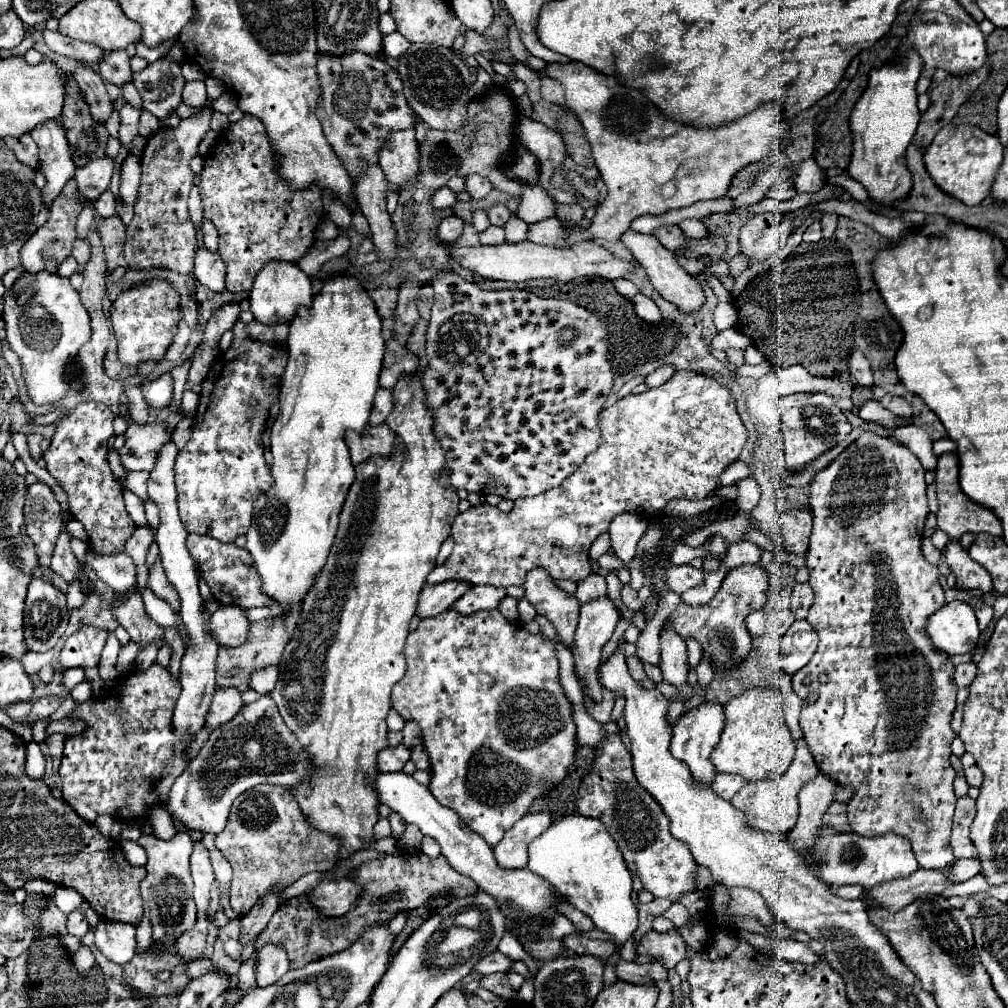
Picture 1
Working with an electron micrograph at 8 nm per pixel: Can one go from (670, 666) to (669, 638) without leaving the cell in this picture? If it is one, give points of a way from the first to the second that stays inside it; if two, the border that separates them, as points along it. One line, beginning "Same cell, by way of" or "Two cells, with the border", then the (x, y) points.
Same cell, by way of (671, 652)

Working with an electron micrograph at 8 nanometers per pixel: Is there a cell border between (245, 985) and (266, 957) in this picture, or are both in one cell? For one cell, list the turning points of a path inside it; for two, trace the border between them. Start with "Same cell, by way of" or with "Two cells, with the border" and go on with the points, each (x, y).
Two cells, with the border (254, 955), (254, 965), (256, 972), (255, 976), (258, 987)

